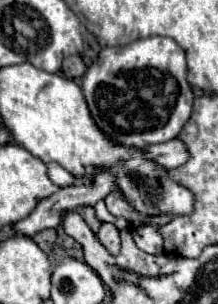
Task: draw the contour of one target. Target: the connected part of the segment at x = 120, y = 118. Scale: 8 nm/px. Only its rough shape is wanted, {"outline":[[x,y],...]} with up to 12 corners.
{"outline":[[102,48],[80,86],[96,124],[146,148],[192,114],[186,54]]}

